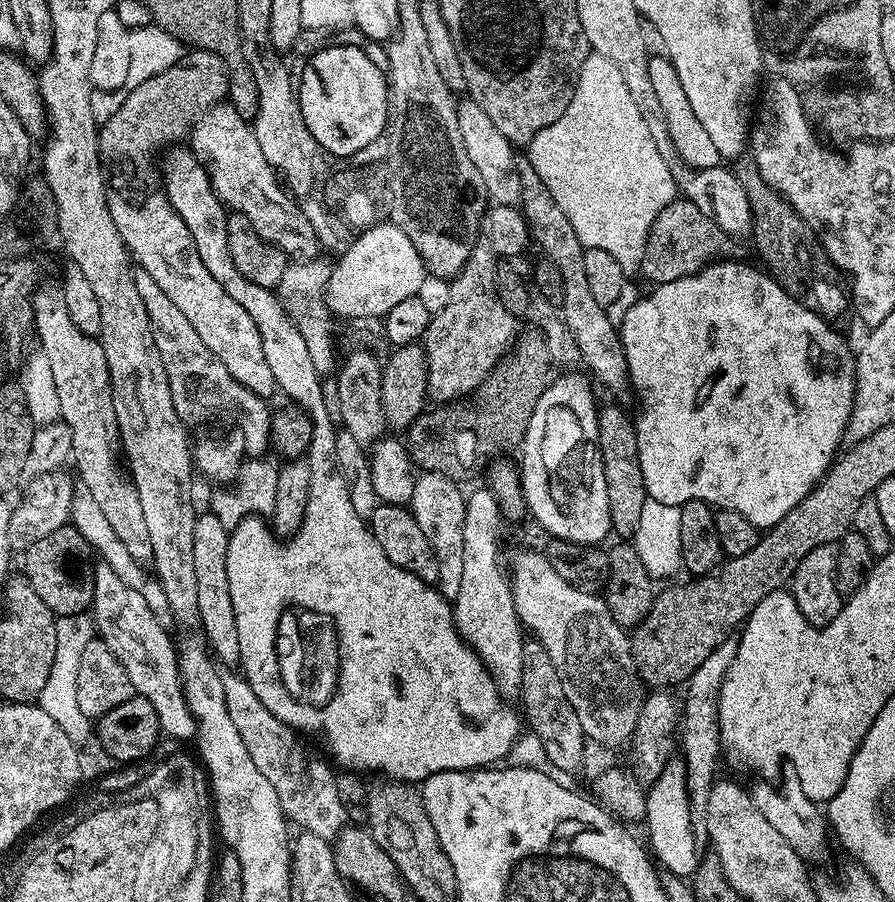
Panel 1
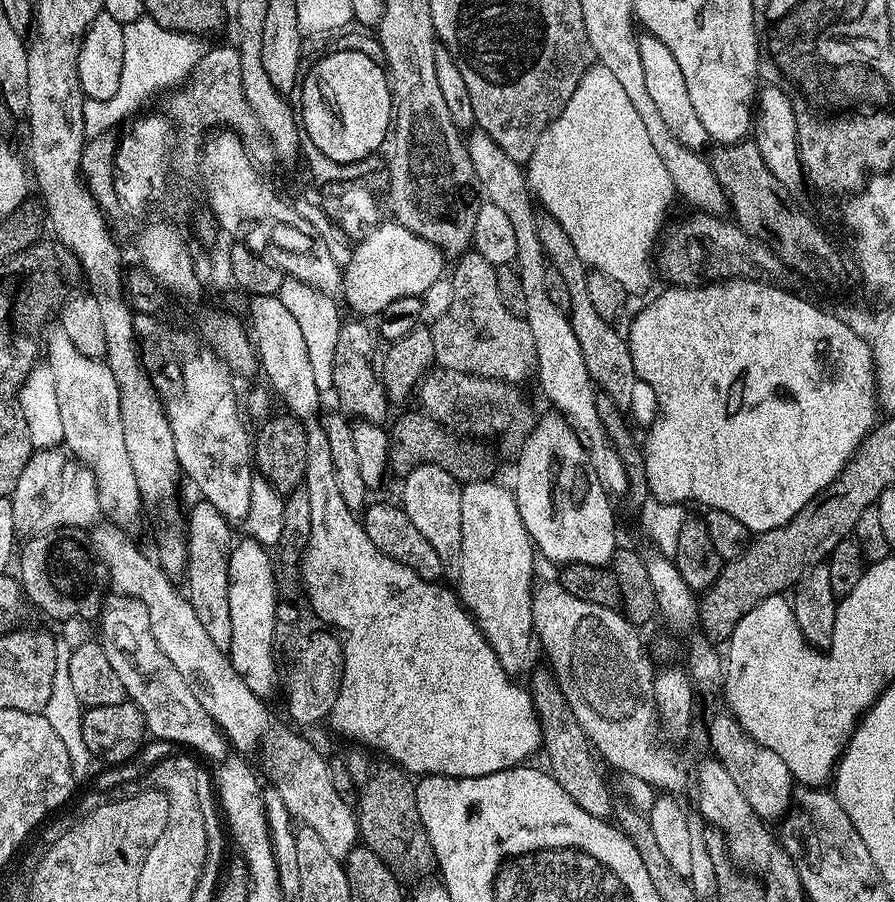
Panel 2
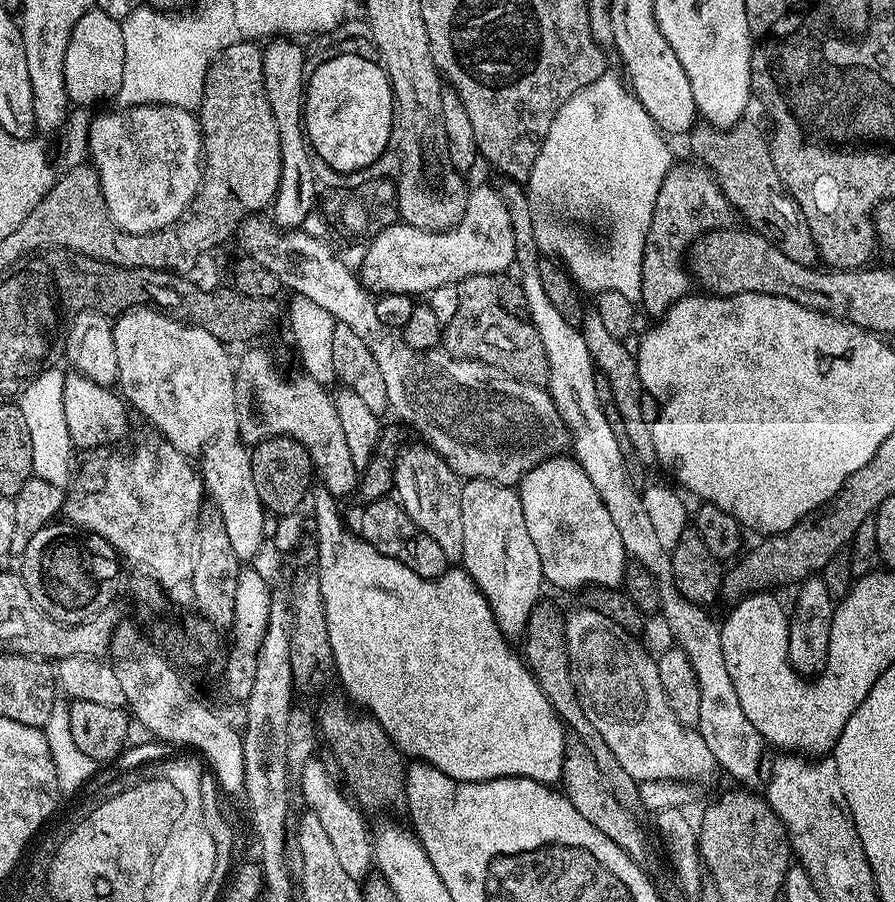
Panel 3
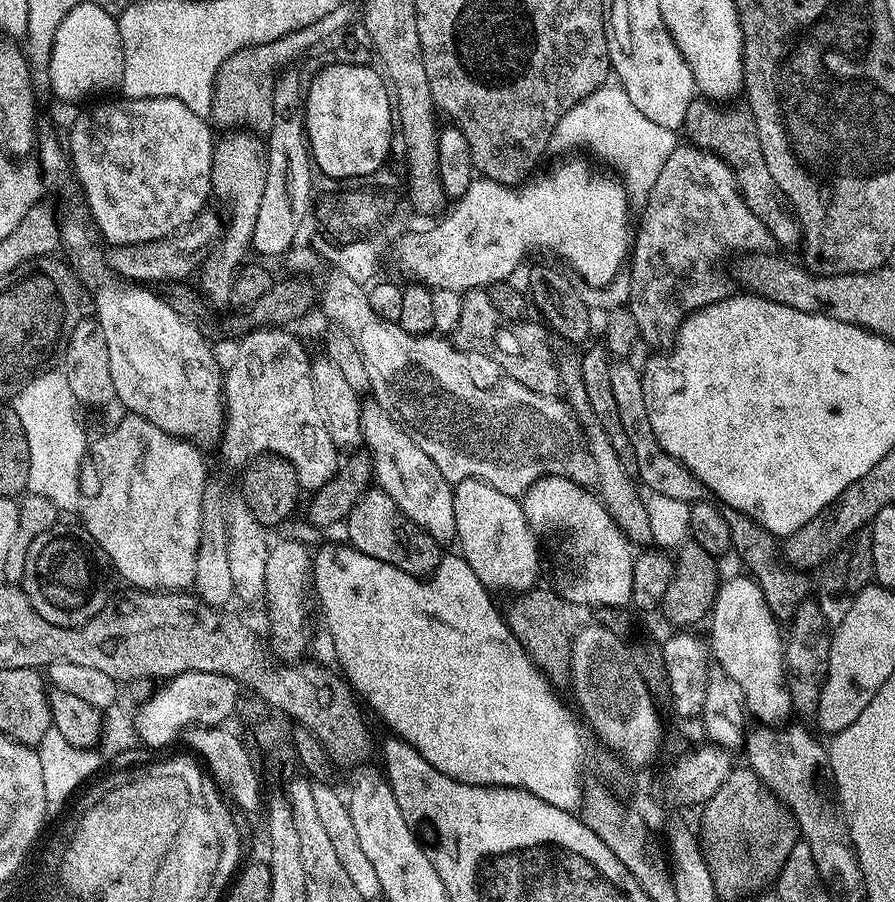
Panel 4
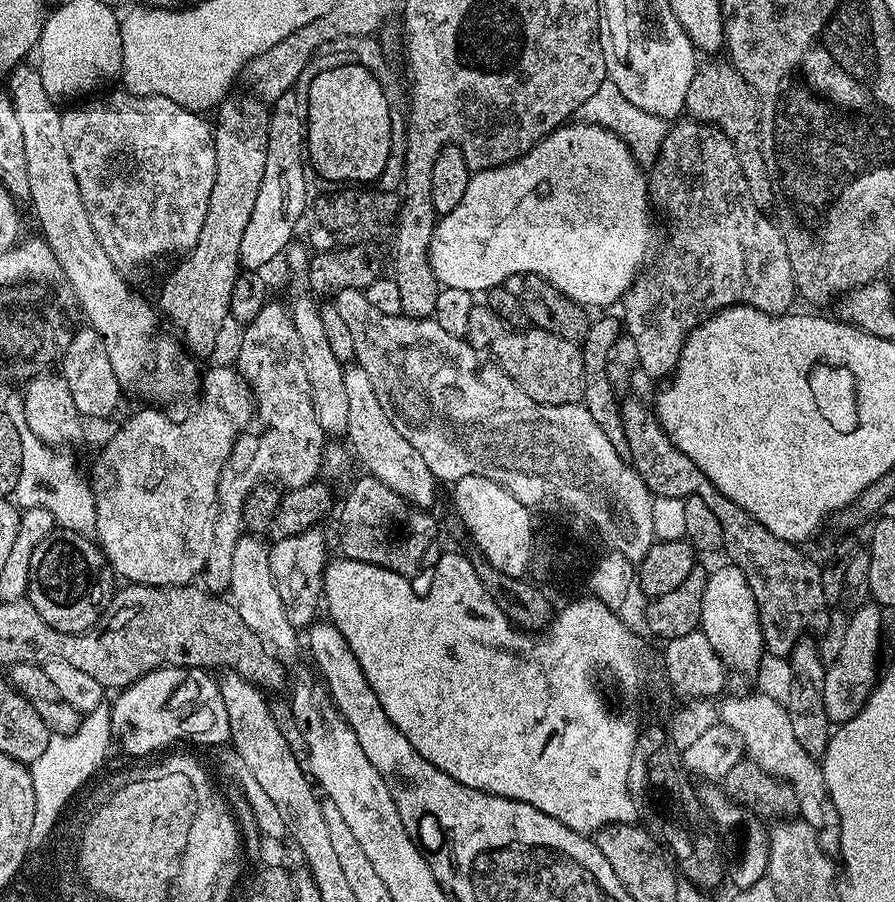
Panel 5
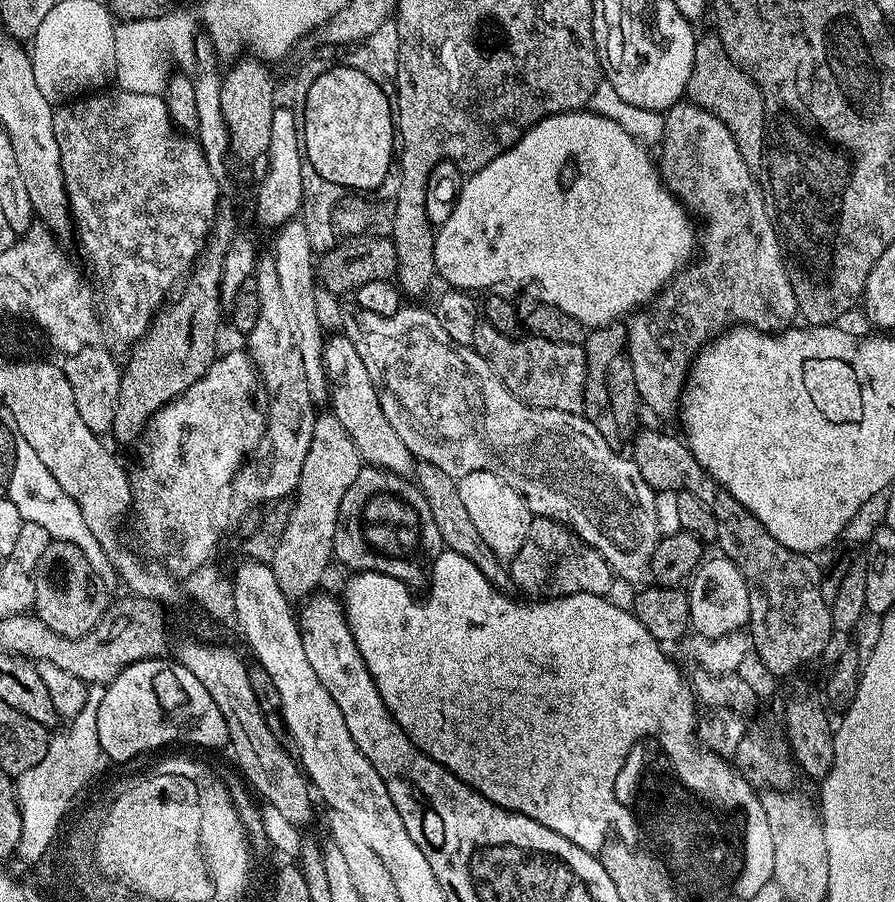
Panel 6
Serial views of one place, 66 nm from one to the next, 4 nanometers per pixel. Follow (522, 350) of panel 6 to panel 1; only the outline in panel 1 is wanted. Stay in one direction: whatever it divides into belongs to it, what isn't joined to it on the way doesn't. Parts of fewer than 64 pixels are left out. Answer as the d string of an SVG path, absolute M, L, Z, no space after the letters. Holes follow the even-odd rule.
M477 242L470 258L466 258L466 266L450 280L450 299L446 301L443 310L432 316L428 329L424 331L422 345L425 360L428 363L427 395L436 402L456 402L459 396L467 397L476 391L488 375L494 371L496 365L508 355L514 341L517 339L517 317L502 306L496 289L496 275L498 274L498 257L487 242Z

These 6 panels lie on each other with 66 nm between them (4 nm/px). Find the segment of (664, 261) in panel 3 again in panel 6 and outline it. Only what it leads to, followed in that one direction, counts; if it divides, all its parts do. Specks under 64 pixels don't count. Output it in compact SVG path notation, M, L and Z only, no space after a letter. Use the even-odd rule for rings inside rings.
M681 102L664 113L664 139L659 141L659 148L660 179L689 213L699 223L700 220L704 223L704 232L702 228L695 259L668 287L661 288L651 304L627 317L626 355L630 366L634 366L634 382L638 386L641 405L656 416L675 417L682 403L684 385L688 382L688 370L705 344L733 326L757 328L759 332L773 334L783 332L793 327L795 320L792 319L797 319L798 313L777 225L770 215L769 205L768 208L764 205L764 196L752 177L755 176L753 169L742 158L728 125L697 104Z

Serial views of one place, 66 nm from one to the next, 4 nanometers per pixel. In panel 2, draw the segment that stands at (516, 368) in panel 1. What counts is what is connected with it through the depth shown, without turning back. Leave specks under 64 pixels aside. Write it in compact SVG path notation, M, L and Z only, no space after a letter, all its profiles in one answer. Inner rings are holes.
M422 410L415 411L404 412L396 421L391 421L388 434L388 462L393 473L407 473L408 469L415 468L418 464L441 464L455 480L461 482L486 480L493 475L489 462L485 460L488 454L486 449L470 452L460 444L451 444L448 441L449 433L438 430L436 420L432 416Z

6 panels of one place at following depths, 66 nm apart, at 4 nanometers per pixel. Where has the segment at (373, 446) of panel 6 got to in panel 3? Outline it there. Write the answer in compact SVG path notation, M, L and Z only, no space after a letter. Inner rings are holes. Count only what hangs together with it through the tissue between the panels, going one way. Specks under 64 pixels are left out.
M415 442L399 449L393 467L393 489L395 499L410 514L410 518L446 554L449 562L460 560L462 554L462 534L460 523L462 522L462 510L460 499L462 498L462 480L452 471L442 457L433 448L423 443Z

